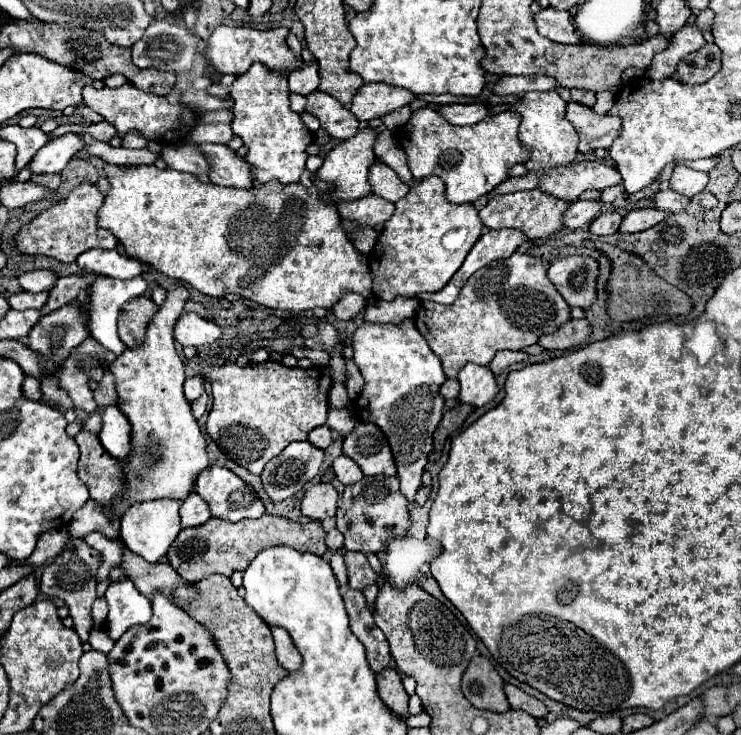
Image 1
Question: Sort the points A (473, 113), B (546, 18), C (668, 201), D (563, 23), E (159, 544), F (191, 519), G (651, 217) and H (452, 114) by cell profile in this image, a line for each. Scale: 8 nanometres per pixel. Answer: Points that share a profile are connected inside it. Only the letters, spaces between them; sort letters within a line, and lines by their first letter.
A H
B D
C
E
F
G

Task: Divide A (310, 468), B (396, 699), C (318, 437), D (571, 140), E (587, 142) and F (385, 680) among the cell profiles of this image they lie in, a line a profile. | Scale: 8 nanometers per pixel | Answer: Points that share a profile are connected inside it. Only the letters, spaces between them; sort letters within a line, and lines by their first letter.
A
B F
C
D
E

